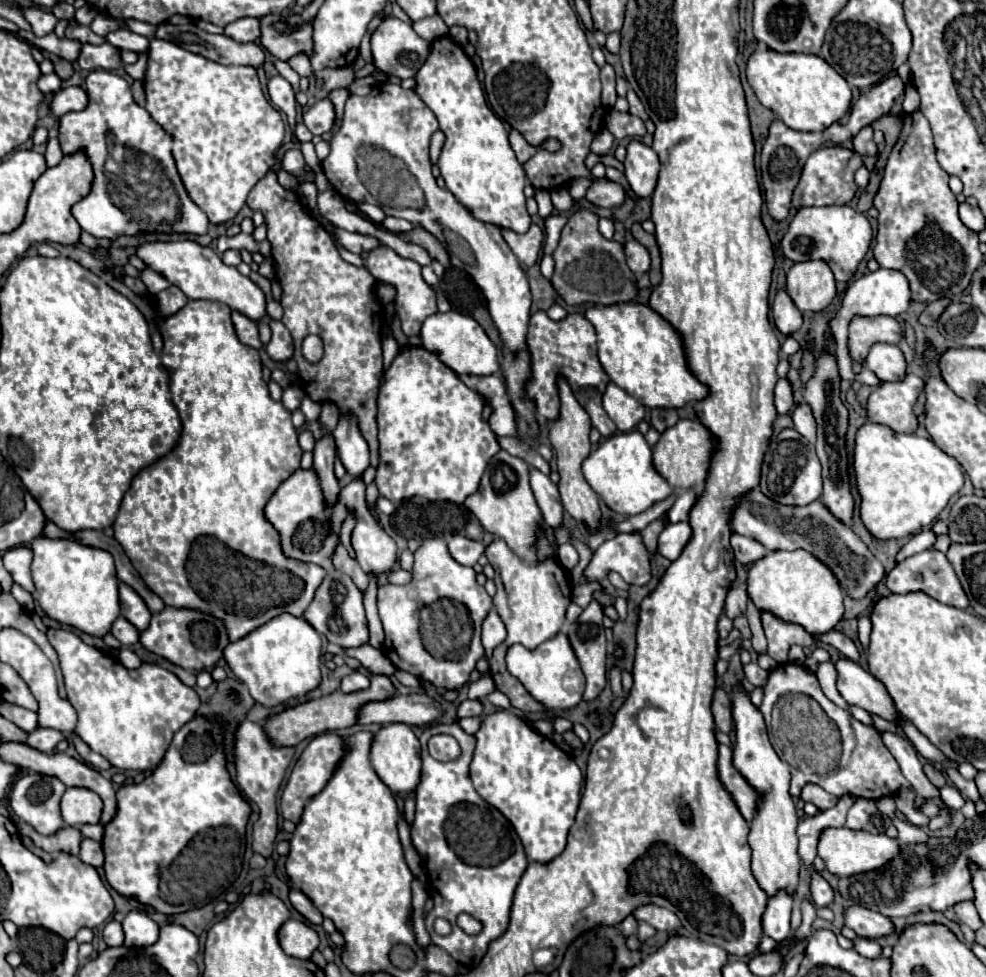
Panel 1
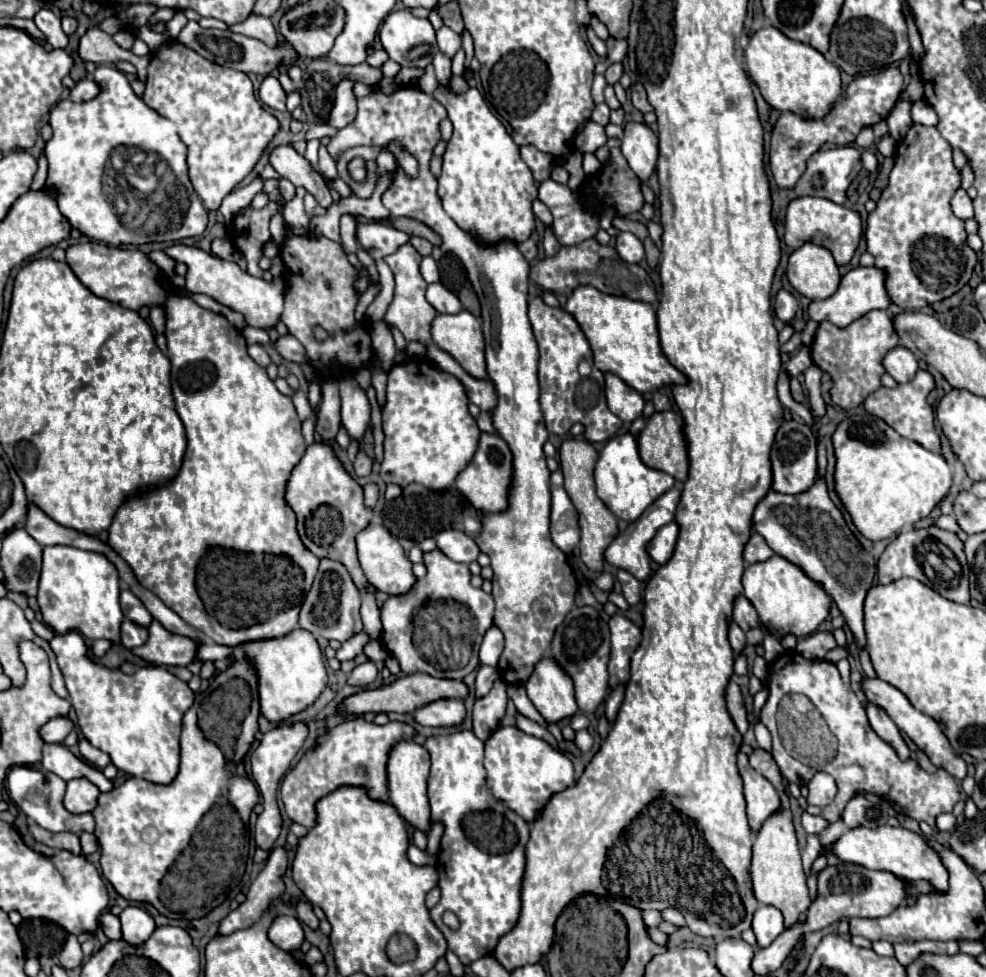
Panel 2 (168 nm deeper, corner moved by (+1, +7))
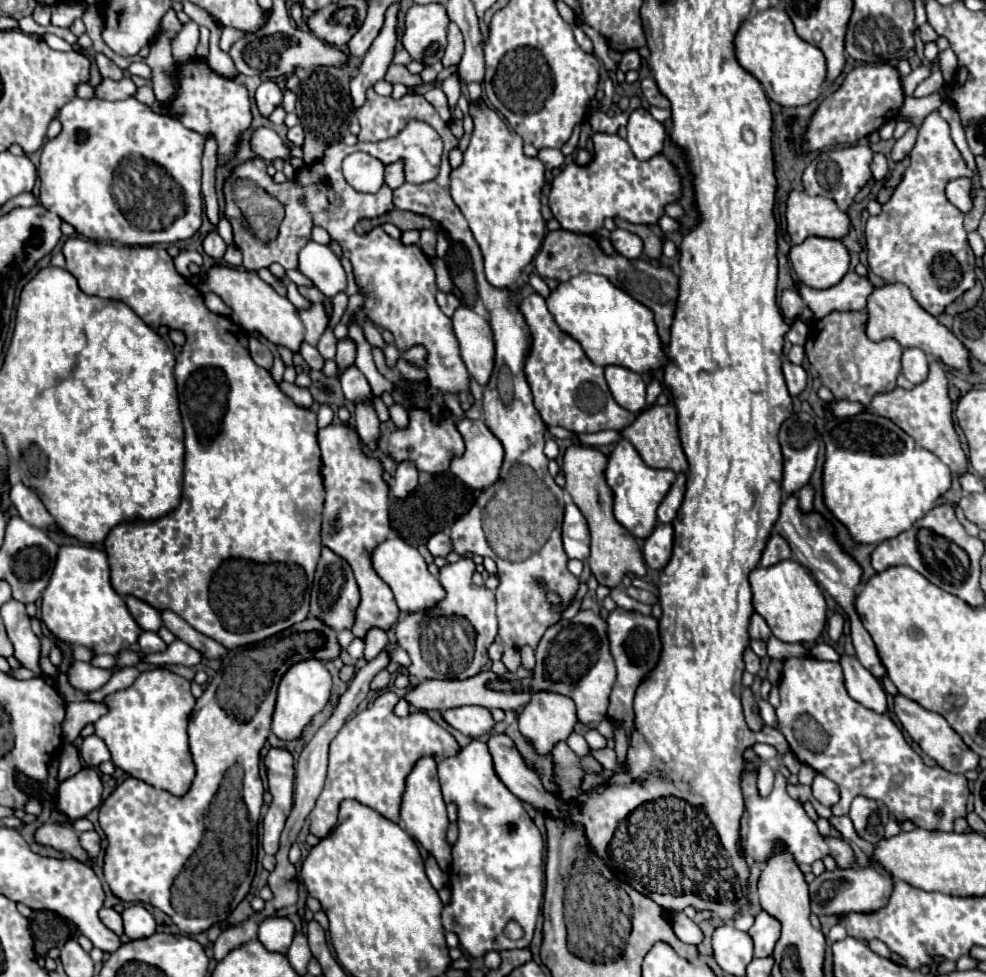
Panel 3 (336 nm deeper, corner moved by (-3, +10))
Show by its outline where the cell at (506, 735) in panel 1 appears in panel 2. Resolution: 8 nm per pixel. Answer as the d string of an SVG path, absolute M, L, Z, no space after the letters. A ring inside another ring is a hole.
M498 725L484 745L484 769L490 793L528 823L534 823L534 817L538 817L554 793L560 793L576 783L574 765L566 755L544 739L532 737L518 727Z

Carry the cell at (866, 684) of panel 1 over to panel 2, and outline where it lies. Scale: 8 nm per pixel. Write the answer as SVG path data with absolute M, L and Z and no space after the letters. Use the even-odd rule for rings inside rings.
M864 677L860 685L862 685L862 691L864 691L866 699L868 699L870 703L882 707L882 709L890 715L890 719L898 725L898 729L900 729L902 733L906 733L906 735L930 757L930 761L932 761L936 767L946 769L946 771L948 771L952 777L956 777L958 781L962 781L962 779L966 777L966 761L960 759L960 755L950 747L950 743L948 743L948 739L944 737L940 725L938 725L932 717L926 717L926 715L920 713L918 709L914 709L912 703L906 699L906 695L904 695L900 689L896 689L894 685L882 681L880 677L874 677L874 679Z

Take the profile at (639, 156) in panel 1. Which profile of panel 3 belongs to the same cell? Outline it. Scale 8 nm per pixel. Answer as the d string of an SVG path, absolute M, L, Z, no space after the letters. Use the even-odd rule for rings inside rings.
M636 108L628 116L628 144L638 160L648 160L662 152L664 146L664 126L652 118L646 108Z

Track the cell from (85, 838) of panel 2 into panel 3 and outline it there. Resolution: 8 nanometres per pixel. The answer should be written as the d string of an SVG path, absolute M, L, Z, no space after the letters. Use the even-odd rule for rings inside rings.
M94 830L82 832L80 842L82 842L82 848L90 854L90 858L96 858L96 854L100 852L100 836Z

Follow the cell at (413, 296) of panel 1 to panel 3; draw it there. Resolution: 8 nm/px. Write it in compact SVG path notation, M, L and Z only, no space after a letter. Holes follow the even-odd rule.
M344 142L340 144L334 144L334 146L328 146L322 160L314 162L314 164L304 164L304 168L296 170L296 176L294 180L286 180L284 184L276 184L272 180L272 176L268 176L266 172L266 164L262 158L252 158L244 164L238 164L225 182L223 187L225 210L224 216L228 218L228 222L232 224L232 230L234 230L234 244L236 248L242 252L244 256L244 266L246 270L250 272L256 272L260 268L268 268L272 262L280 262L286 270L298 270L298 250L302 250L302 246L306 246L306 242L310 240L310 234L312 234L312 228L314 226L322 226L324 230L328 230L328 234L340 244L342 248L342 254L346 258L350 258L352 262L352 272L354 272L354 280L360 288L360 294L364 296L364 304L360 310L356 310L354 313L354 321L360 328L364 326L364 320L370 320L372 324L384 328L384 330L390 330L396 338L396 348L402 352L402 350L408 350L410 346L414 344L422 344L426 346L428 350L428 364L426 364L426 372L430 376L430 384L442 392L462 392L462 390L468 390L468 382L470 382L470 374L460 358L460 348L458 348L458 340L454 338L454 328L452 328L452 320L440 310L440 306L436 304L436 280L434 280L434 270L432 270L432 264L428 262L428 258L424 256L424 252L418 248L418 246L404 246L400 240L394 240L390 238L382 228L374 228L372 232L364 234L364 236L358 236L354 232L354 226L358 220L362 218L368 218L370 212L388 212L394 208L392 204L392 190L384 184L376 194L360 194L356 192L342 176L342 160L356 152L354 146L346 146ZM237 178L250 178L254 180L258 186L262 186L268 194L272 194L274 198L278 198L284 206L286 206L286 216L282 220L282 226L280 226L280 234L276 240L272 242L262 242L258 240L250 228L246 226L246 220L242 218L242 212L240 208L234 204L234 190L231 187L231 181Z

